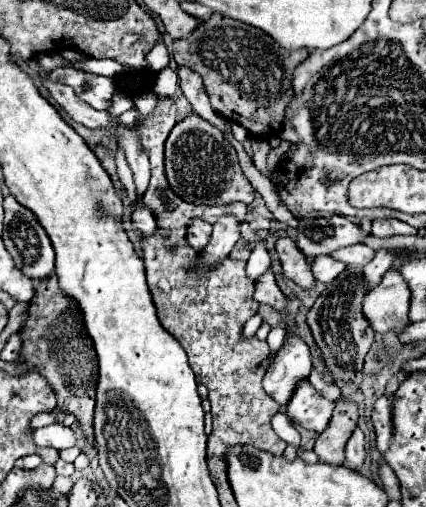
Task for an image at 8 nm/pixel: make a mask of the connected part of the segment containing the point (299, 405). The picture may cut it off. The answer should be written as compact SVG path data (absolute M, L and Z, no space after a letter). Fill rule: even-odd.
M302 379L294 387L292 397L286 405L288 417L296 425L314 433L322 433L326 429L332 411L334 411L334 401L326 399L320 391L316 391L308 379Z

